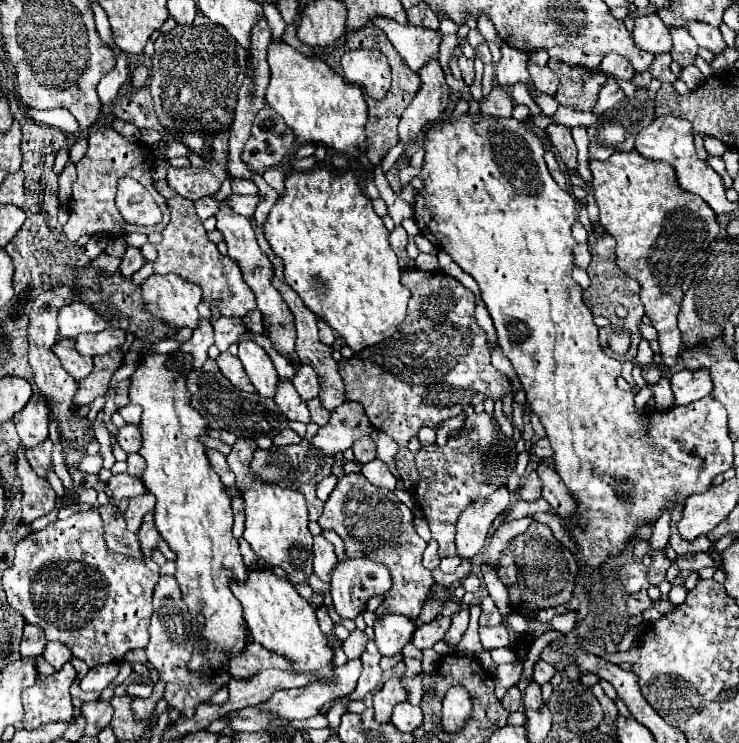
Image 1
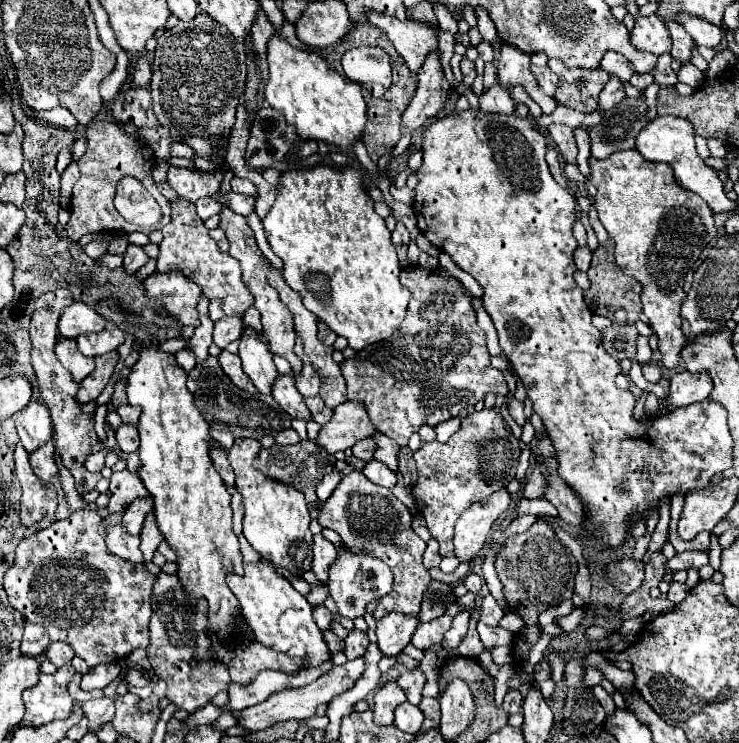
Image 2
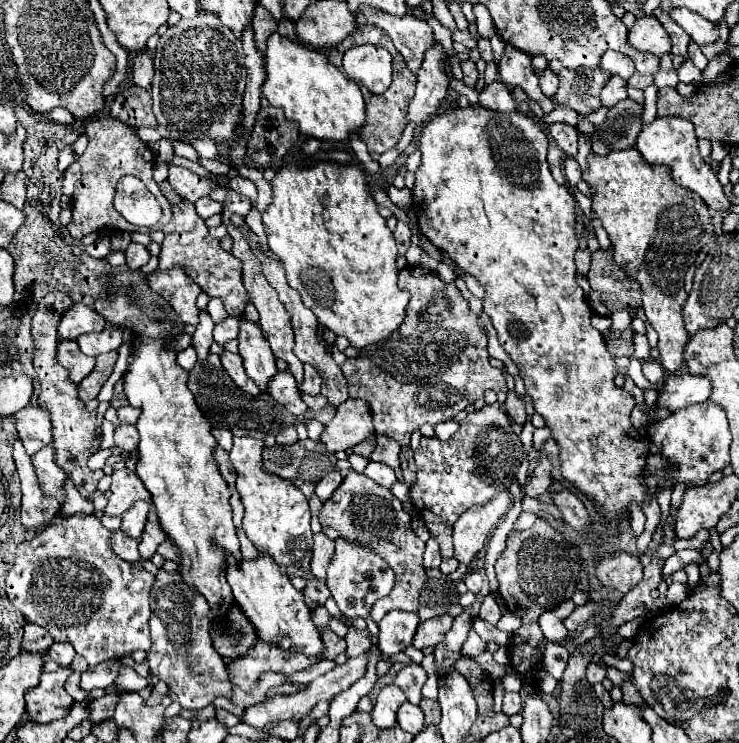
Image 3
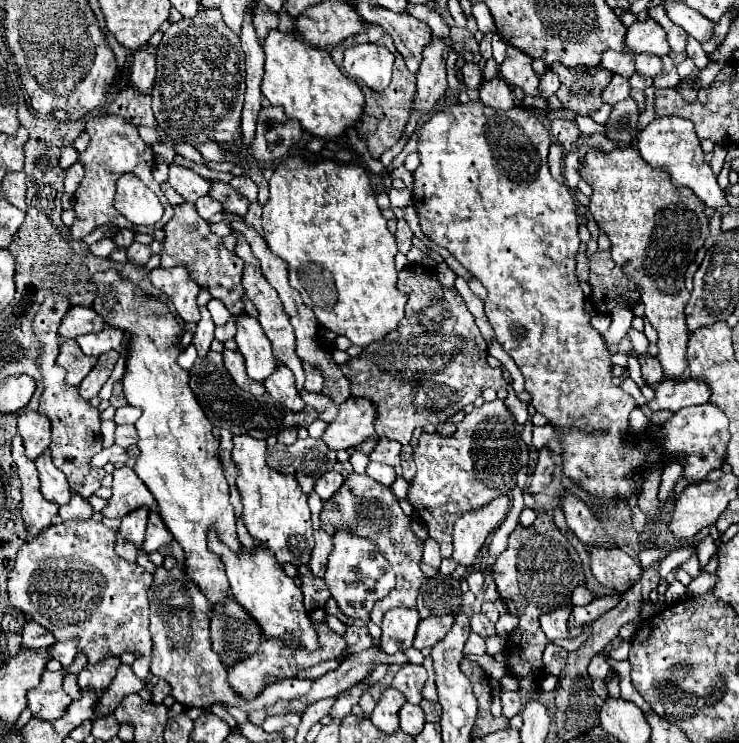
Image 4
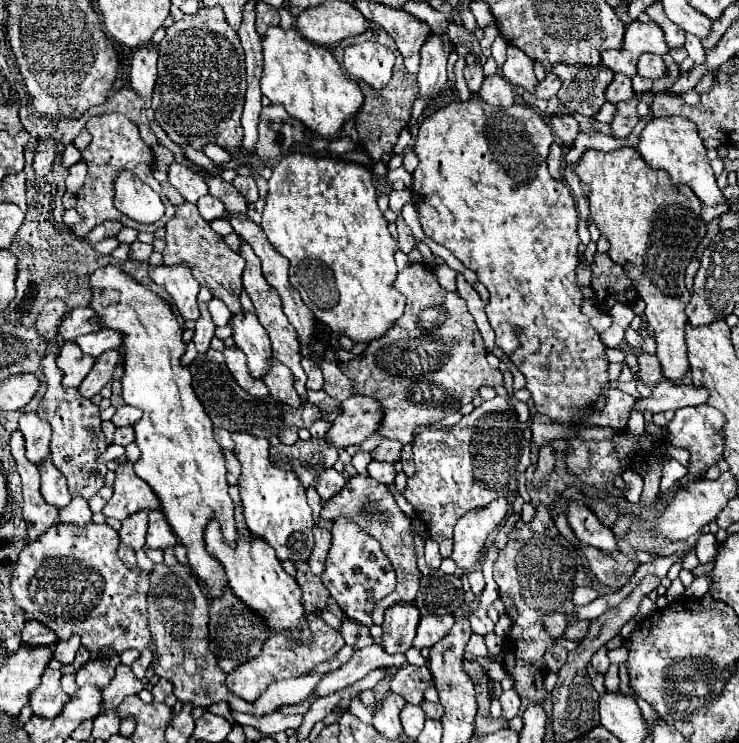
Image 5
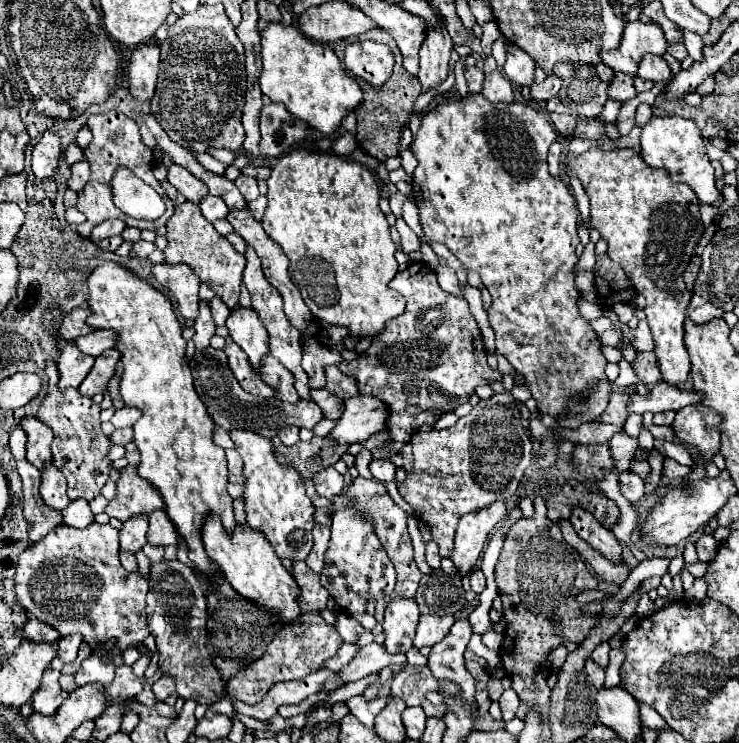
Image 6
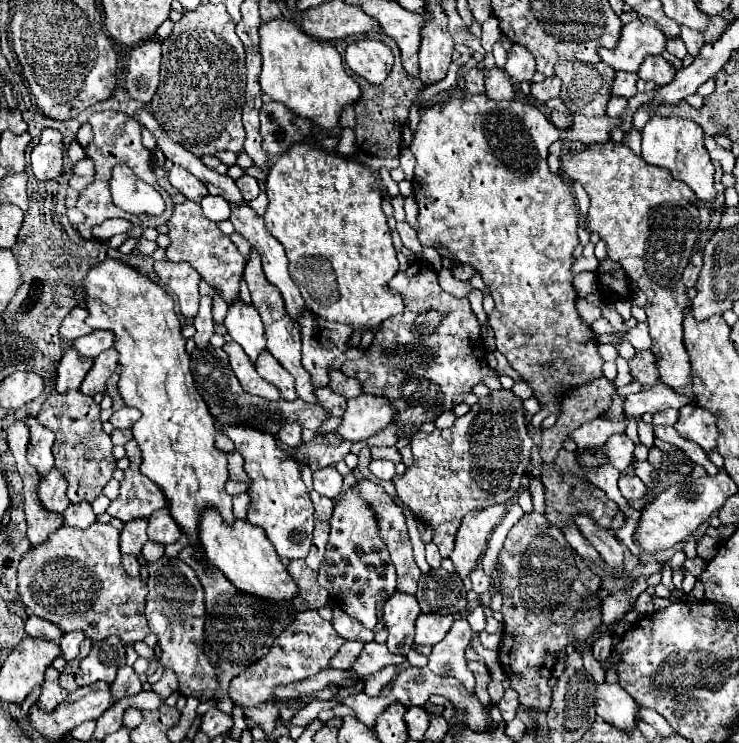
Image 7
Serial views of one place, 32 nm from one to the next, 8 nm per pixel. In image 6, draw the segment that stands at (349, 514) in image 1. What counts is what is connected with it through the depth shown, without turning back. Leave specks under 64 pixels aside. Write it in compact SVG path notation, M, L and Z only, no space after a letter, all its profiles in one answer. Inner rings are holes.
M358 476L344 494L332 498L332 506L330 506L330 512L334 514L338 506L344 506L348 498L356 498L358 500L358 508L364 508L364 514L370 516L372 524L374 524L374 530L376 530L376 536L380 538L380 542L384 544L396 572L398 572L398 582L396 582L396 588L394 588L394 594L390 598L386 598L384 602L378 602L376 604L376 620L382 622L382 614L384 614L384 608L386 604L396 598L396 596L406 596L406 598L412 598L418 590L418 582L420 582L420 570L414 562L414 556L412 556L412 542L410 542L410 536L408 536L408 528L406 528L406 512L394 504L394 500L388 496L386 488L382 486L382 482L376 482L376 480L366 480L362 476Z

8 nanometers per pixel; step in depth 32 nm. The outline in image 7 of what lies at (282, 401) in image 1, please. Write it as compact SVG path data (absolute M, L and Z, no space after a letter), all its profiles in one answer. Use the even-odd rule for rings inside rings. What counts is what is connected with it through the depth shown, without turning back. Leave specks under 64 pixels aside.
M260 352L260 360L256 360L256 372L264 378L264 380L268 380L268 382L272 382L280 392L282 392L282 398L284 400L296 400L298 396L296 396L296 390L294 390L294 380L292 380L292 376L278 364L278 360L276 358L272 358L270 356L270 352Z

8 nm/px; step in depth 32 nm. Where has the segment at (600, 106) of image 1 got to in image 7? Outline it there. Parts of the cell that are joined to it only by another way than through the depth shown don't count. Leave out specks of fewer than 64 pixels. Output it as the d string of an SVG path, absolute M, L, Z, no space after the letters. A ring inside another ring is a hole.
M616 72L616 80L612 84L612 94L632 98L638 92L636 90L636 80L638 80L636 72Z

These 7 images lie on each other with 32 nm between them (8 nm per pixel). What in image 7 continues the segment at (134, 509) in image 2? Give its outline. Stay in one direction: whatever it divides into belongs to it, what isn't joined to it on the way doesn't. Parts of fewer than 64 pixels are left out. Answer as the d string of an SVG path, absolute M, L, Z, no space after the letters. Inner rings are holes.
M132 520L124 524L124 530L120 532L120 550L122 554L132 554L138 556L142 546L148 542L148 534L146 534L146 520Z

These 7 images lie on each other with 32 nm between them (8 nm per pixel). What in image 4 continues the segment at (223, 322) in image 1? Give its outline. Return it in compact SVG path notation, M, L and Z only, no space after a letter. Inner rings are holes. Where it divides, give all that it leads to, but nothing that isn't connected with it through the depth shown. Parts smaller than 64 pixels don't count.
M230 318L224 326L218 326L216 328L216 334L214 334L220 342L226 342L230 338L234 338L234 318Z

